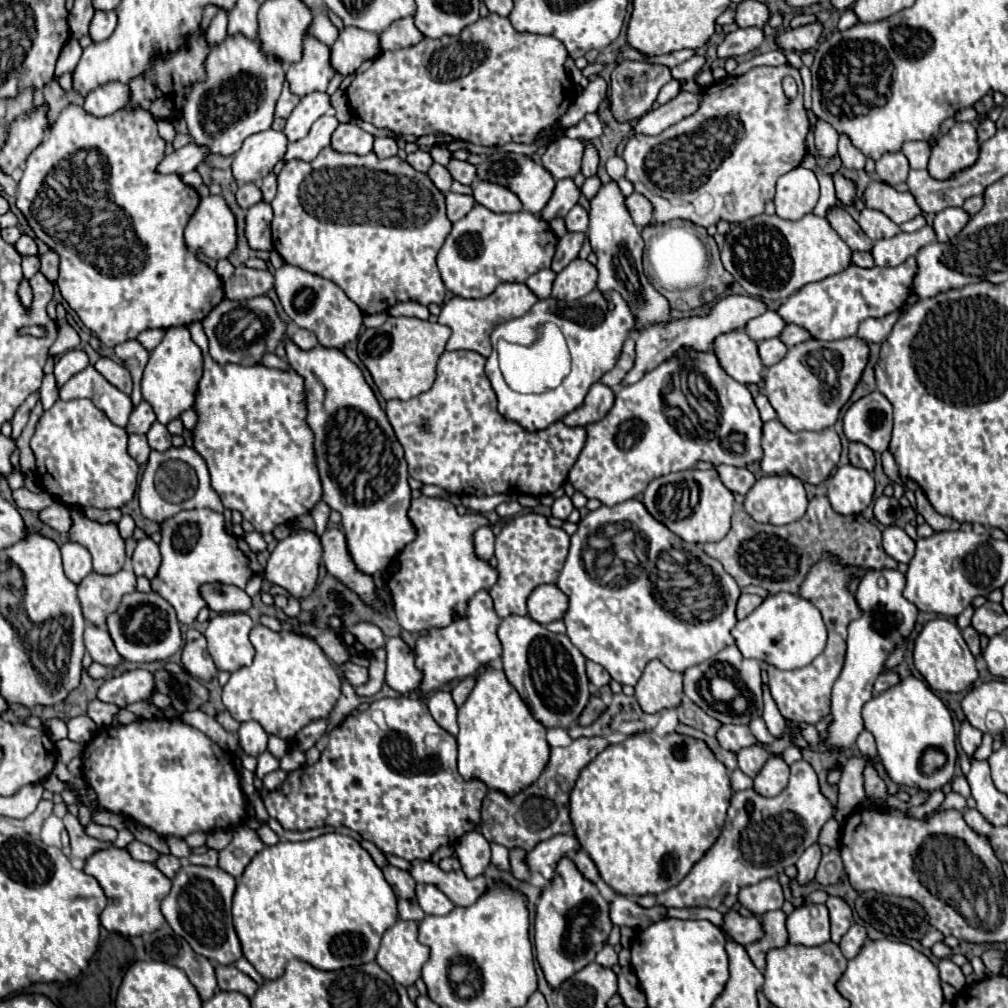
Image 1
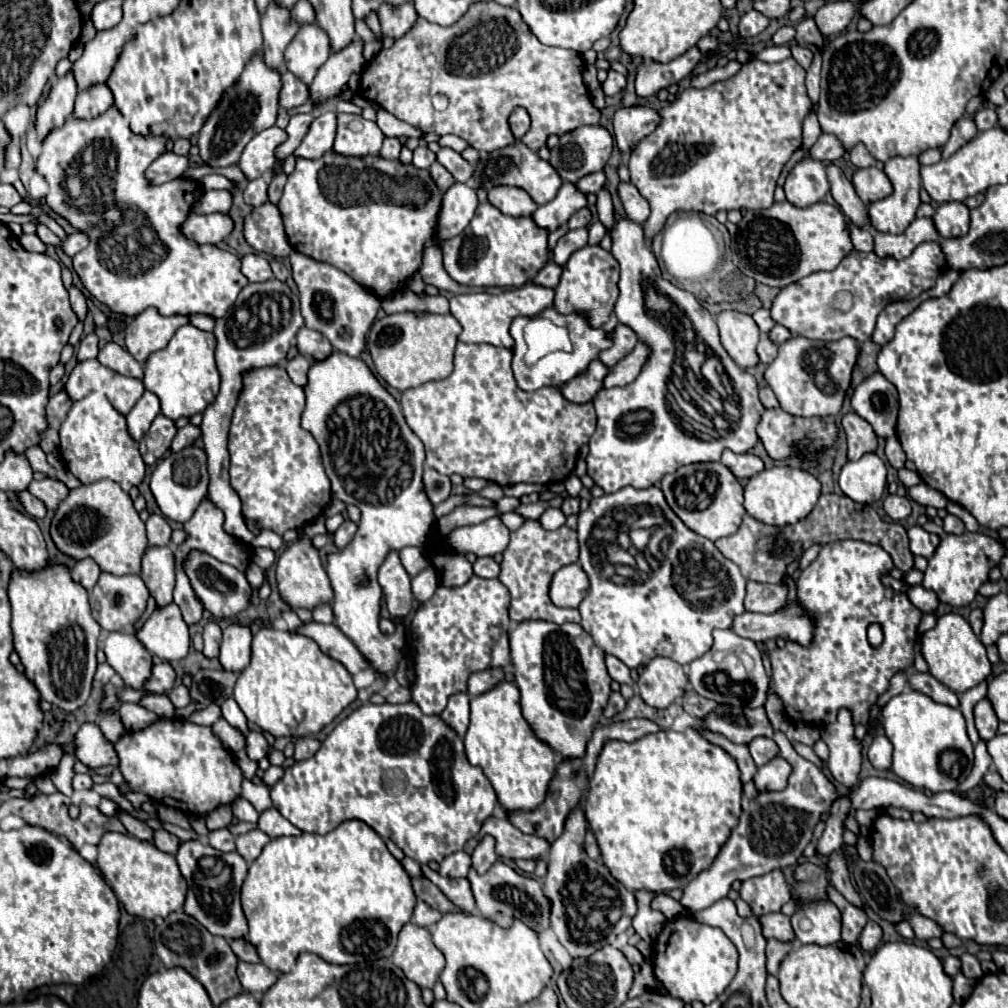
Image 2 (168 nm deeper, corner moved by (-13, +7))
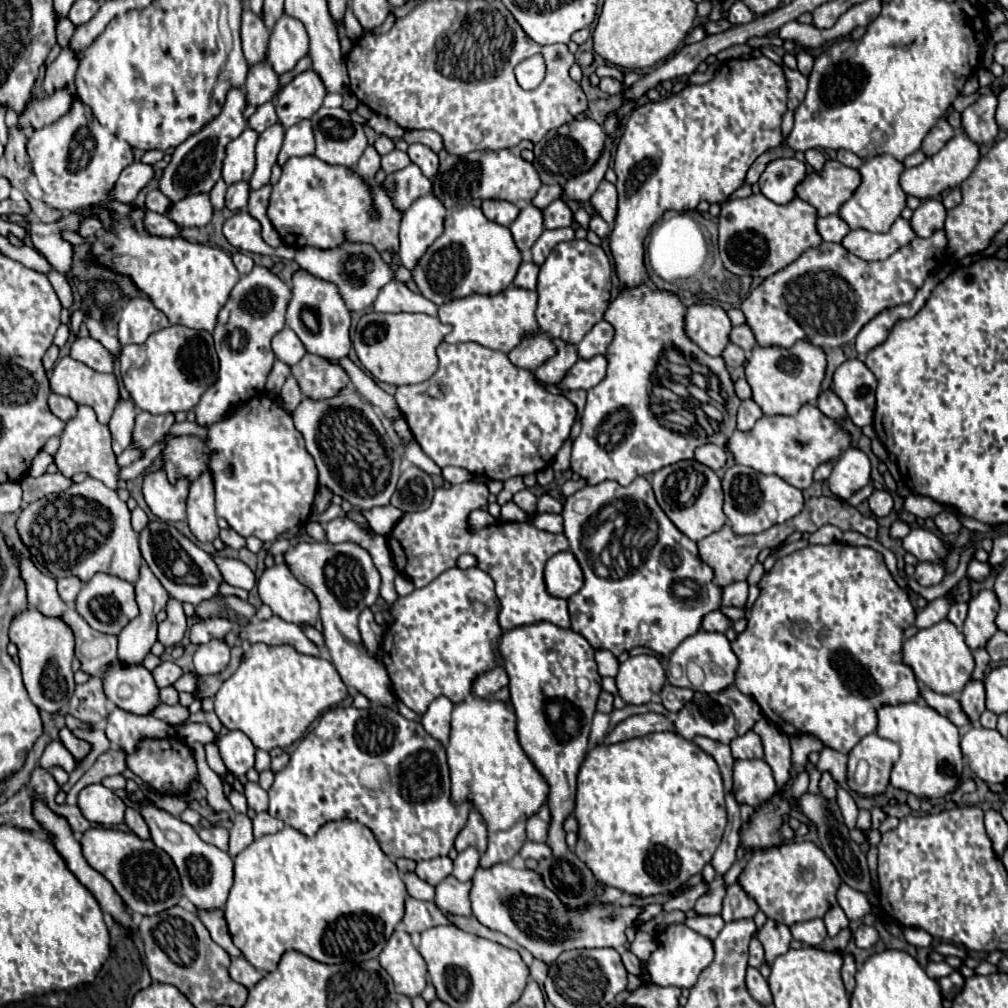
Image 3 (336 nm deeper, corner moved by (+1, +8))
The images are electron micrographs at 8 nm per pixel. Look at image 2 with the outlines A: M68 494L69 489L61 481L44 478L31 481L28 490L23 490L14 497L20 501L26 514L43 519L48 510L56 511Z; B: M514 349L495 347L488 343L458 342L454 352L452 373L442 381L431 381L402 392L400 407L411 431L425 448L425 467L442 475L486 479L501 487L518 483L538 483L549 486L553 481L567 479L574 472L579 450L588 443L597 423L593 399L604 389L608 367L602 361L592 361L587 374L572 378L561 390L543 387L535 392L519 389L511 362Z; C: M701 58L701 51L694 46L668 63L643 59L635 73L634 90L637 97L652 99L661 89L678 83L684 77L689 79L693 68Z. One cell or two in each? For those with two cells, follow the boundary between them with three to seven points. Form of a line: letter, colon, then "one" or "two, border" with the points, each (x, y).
A: two, border (28, 489), (38, 499), (48, 509)
B: two, border (560, 390), (568, 400), (577, 404), (592, 402)
C: one

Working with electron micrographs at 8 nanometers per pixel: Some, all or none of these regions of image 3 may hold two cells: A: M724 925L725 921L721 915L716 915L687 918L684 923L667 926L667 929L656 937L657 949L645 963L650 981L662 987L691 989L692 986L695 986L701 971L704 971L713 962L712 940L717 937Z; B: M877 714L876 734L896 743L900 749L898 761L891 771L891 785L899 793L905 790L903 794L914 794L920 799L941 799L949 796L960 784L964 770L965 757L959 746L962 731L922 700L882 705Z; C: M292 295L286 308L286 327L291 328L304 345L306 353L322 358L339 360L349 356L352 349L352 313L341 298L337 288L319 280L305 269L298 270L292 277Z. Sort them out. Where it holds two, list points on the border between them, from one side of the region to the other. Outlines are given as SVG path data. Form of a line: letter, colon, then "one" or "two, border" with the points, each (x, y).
A: two, border (684, 923), (698, 933), (711, 941)
B: one
C: one

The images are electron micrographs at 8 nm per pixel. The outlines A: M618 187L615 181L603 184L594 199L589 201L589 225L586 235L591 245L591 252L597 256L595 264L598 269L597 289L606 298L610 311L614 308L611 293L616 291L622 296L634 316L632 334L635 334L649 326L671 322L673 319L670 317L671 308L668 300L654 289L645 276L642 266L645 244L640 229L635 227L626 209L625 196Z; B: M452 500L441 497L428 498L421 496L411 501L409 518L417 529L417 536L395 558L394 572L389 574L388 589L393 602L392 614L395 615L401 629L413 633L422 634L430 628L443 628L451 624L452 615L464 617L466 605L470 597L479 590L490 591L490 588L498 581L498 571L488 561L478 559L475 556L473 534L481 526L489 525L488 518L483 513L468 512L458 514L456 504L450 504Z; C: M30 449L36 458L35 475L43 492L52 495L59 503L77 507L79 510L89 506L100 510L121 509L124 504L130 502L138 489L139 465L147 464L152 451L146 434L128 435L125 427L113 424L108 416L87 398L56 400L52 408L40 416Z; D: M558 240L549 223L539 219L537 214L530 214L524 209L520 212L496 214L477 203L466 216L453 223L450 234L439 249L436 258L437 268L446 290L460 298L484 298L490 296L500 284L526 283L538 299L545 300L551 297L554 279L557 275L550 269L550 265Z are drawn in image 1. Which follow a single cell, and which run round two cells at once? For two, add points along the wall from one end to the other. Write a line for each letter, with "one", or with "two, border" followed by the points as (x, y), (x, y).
A: one
B: one
C: two, border (128, 435), (126, 449), (139, 464)
D: two, border (549, 269), (543, 268), (536, 271), (525, 280), (526, 282)

